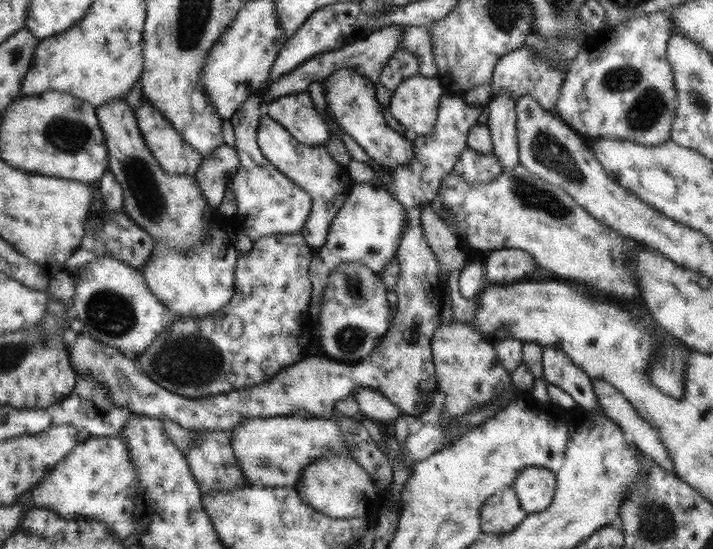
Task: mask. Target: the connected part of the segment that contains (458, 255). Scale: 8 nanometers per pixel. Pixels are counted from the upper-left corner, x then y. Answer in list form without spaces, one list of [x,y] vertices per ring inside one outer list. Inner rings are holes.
[[[426,203],[421,208],[421,227],[426,242],[430,245],[432,253],[436,255],[437,263],[448,276],[456,268],[462,269],[468,263],[460,240],[456,238],[451,228],[446,226],[441,217],[436,215],[430,203]]]

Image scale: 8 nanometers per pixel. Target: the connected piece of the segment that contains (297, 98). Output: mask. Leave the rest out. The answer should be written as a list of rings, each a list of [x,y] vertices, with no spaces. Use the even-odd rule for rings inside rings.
[[[308,89],[292,95],[279,96],[267,106],[270,119],[282,125],[296,141],[308,146],[326,146],[332,132],[320,117]]]

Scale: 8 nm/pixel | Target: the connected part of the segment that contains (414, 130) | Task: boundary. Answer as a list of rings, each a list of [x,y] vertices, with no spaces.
[[[411,76],[393,90],[390,115],[404,127],[407,135],[430,135],[437,122],[443,94],[443,84],[437,77]]]

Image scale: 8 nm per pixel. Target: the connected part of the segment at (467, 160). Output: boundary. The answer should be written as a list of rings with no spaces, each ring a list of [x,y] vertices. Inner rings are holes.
[[[467,147],[460,153],[454,170],[470,185],[488,185],[496,180],[504,169],[492,152],[482,154]]]

